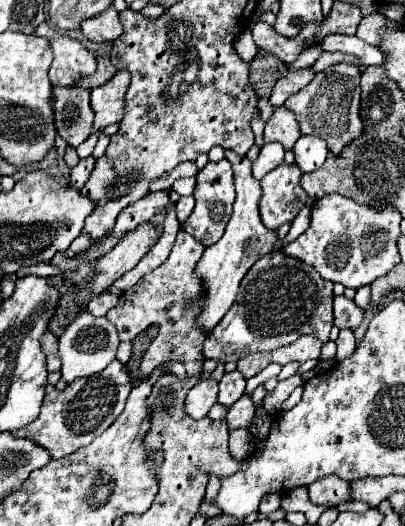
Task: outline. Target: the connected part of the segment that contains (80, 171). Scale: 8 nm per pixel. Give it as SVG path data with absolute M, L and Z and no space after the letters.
M89 156L89 158L83 158L79 160L77 166L71 168L71 176L69 176L69 184L73 184L73 188L81 188L83 182L89 178L91 170L95 166L95 160Z

